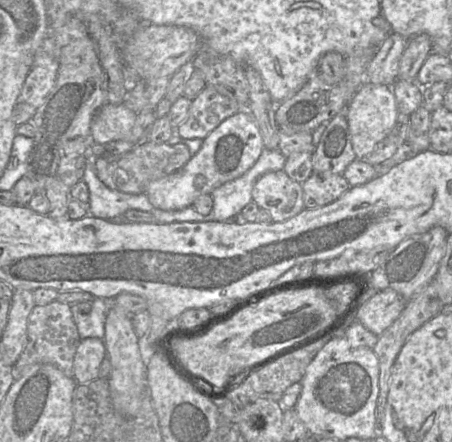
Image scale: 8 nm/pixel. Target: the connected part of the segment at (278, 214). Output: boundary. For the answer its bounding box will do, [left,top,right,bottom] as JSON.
[252,170,304,222]

